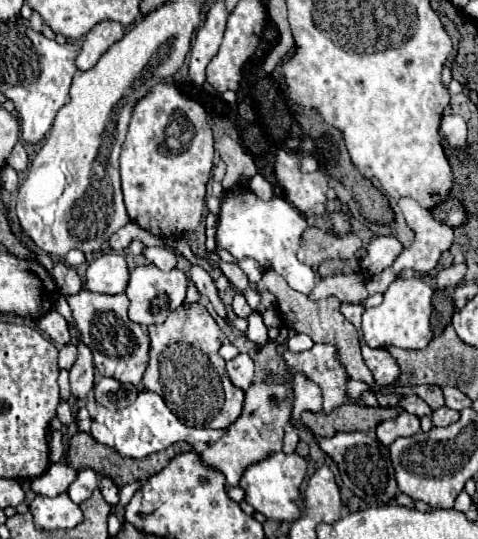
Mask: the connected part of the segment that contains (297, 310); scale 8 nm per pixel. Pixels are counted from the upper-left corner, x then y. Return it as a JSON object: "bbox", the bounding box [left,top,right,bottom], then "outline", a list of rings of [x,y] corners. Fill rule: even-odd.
{"bbox":[256,271,381,389],"outline":[[[266,271],[262,275],[262,279],[256,283],[256,291],[270,291],[276,297],[280,317],[282,317],[282,321],[288,329],[294,329],[298,333],[306,333],[314,343],[334,345],[336,357],[346,367],[346,373],[348,373],[350,379],[362,381],[362,383],[366,383],[374,389],[381,387],[374,381],[372,373],[368,371],[368,367],[366,367],[366,363],[360,355],[360,343],[358,343],[358,335],[356,335],[354,325],[350,325],[338,311],[338,307],[340,307],[338,297],[326,297],[326,299],[320,299],[320,301],[310,301],[304,293],[290,289],[290,285],[286,285],[286,281],[280,275],[276,275],[274,271]]]}

